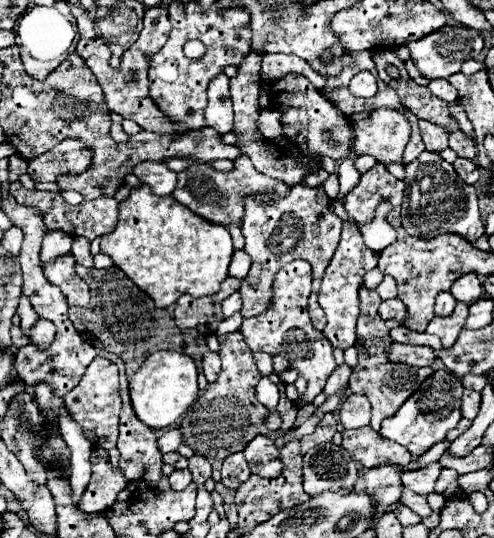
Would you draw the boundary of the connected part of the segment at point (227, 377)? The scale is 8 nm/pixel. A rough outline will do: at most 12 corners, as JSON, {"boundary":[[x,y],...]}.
{"boundary":[[239,330],[219,336],[219,378],[185,412],[183,444],[221,462],[259,434],[293,428],[285,396],[283,428],[267,430],[261,380]]}

